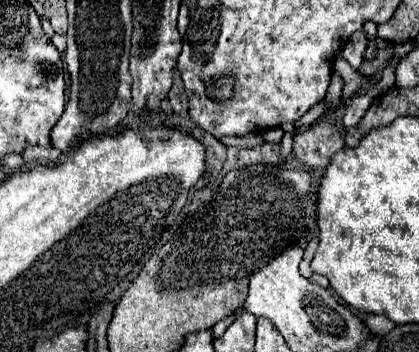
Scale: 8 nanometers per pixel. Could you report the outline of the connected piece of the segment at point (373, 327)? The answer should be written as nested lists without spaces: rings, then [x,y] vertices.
[[[367,316],[365,324],[369,326],[371,332],[375,332],[377,336],[385,336],[387,332],[391,332],[395,328],[395,322],[391,322],[387,316]]]

